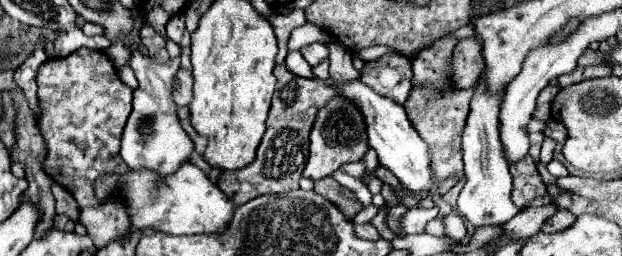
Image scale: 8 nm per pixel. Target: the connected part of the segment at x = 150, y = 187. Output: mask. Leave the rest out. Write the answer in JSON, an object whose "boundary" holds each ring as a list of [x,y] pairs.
{"boundary":[[[182,164],[168,178],[158,178],[154,172],[128,172],[124,176],[104,176],[98,180],[96,194],[106,198],[112,192],[126,196],[130,204],[130,222],[136,228],[154,228],[166,234],[218,234],[222,236],[234,216],[232,200],[194,164]]]}

